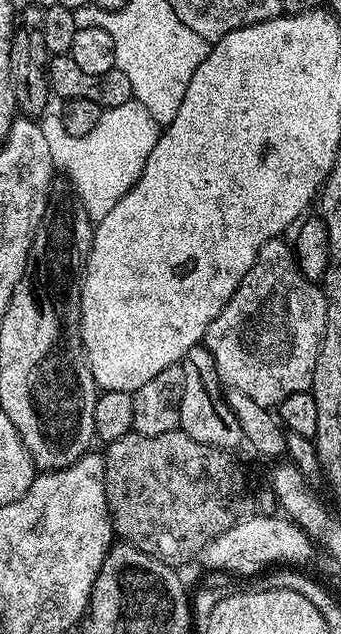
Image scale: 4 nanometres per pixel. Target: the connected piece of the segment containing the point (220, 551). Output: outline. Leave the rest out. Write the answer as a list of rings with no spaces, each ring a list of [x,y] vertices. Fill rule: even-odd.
[[[262,516],[266,518],[243,517],[228,532],[224,532],[214,542],[202,549],[200,562],[210,570],[231,570],[234,576],[253,576],[271,568],[282,568],[289,564],[294,568],[305,567],[305,562],[316,551],[315,543],[285,516]]]

